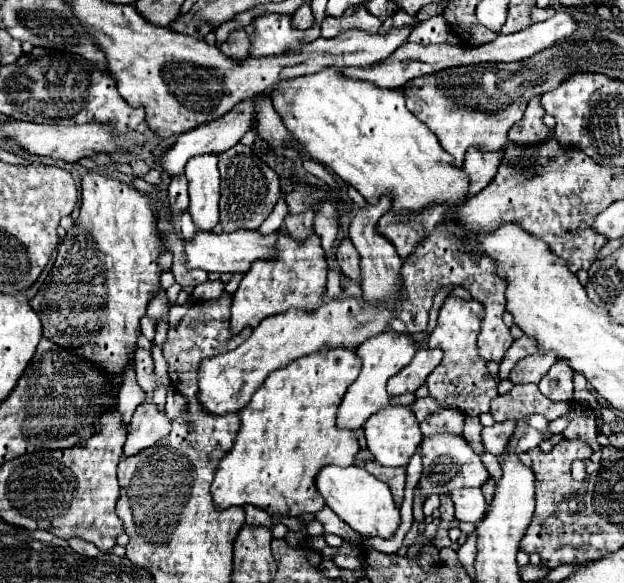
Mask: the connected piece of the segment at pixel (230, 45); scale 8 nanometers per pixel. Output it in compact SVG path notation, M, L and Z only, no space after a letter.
M237 29L229 35L229 39L221 45L223 55L235 59L235 61L245 61L249 55L249 41L245 39L245 31Z

